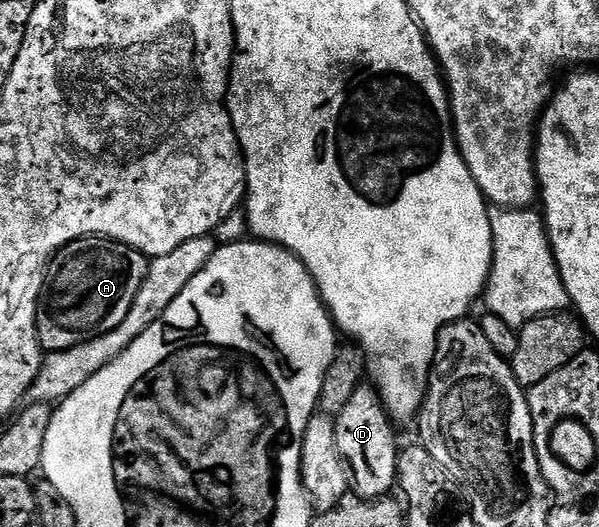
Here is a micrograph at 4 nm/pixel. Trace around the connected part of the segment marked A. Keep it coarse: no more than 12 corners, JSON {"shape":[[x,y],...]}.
{"shape":[[78,238],[47,265],[39,345],[113,332],[147,278],[147,255]]}

